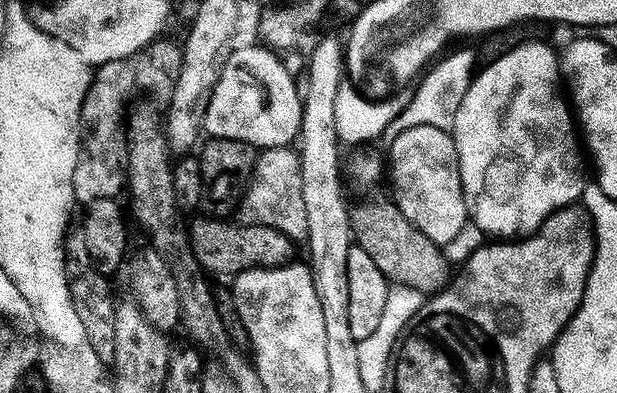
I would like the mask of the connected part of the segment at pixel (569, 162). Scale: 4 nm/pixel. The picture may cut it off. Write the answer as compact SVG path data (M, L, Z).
M540 40L502 53L493 64L481 67L473 75L472 84L454 118L451 134L458 150L468 218L488 235L485 237L526 237L536 232L551 212L575 205L583 197L586 156L578 139L573 109L562 91L560 57L557 49Z

